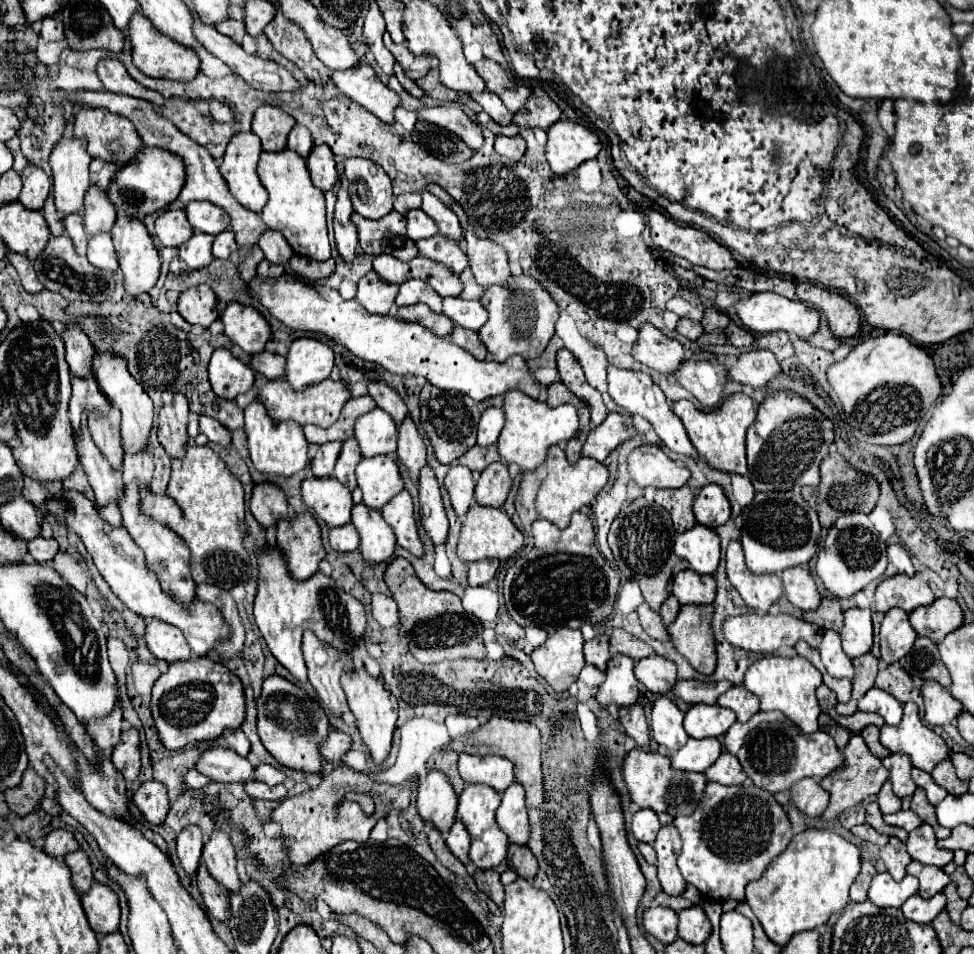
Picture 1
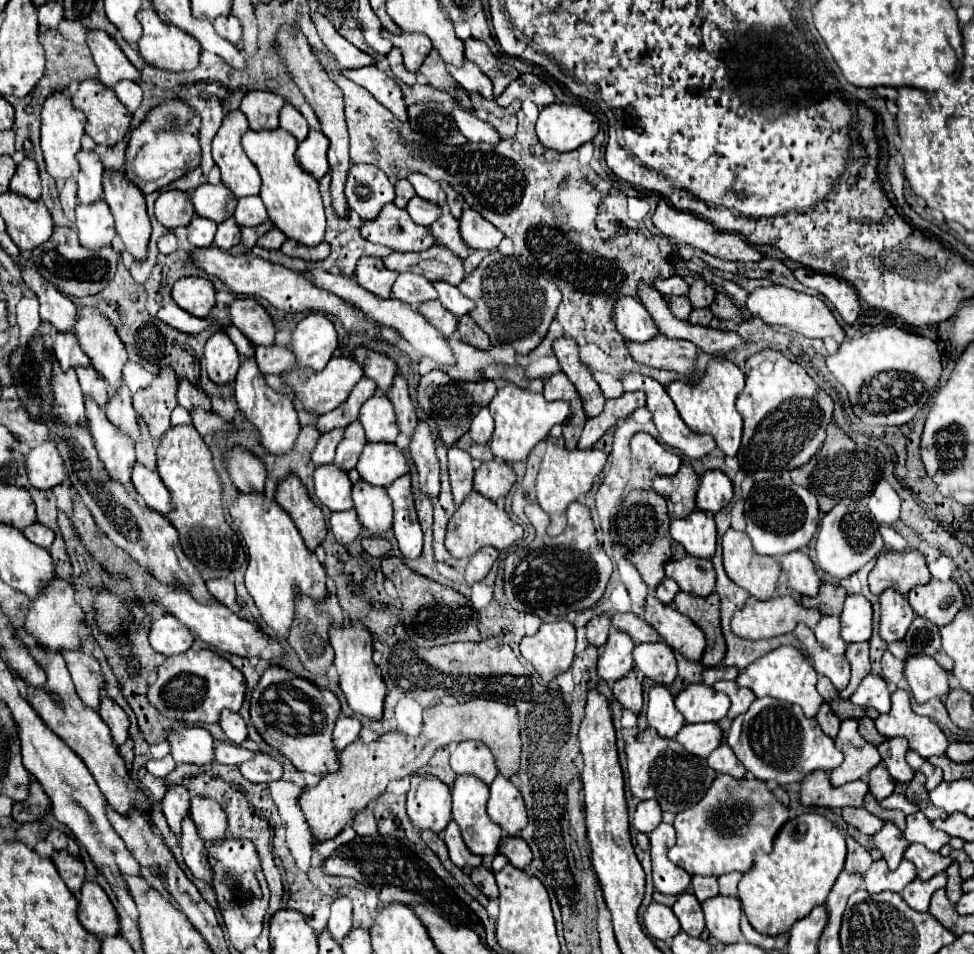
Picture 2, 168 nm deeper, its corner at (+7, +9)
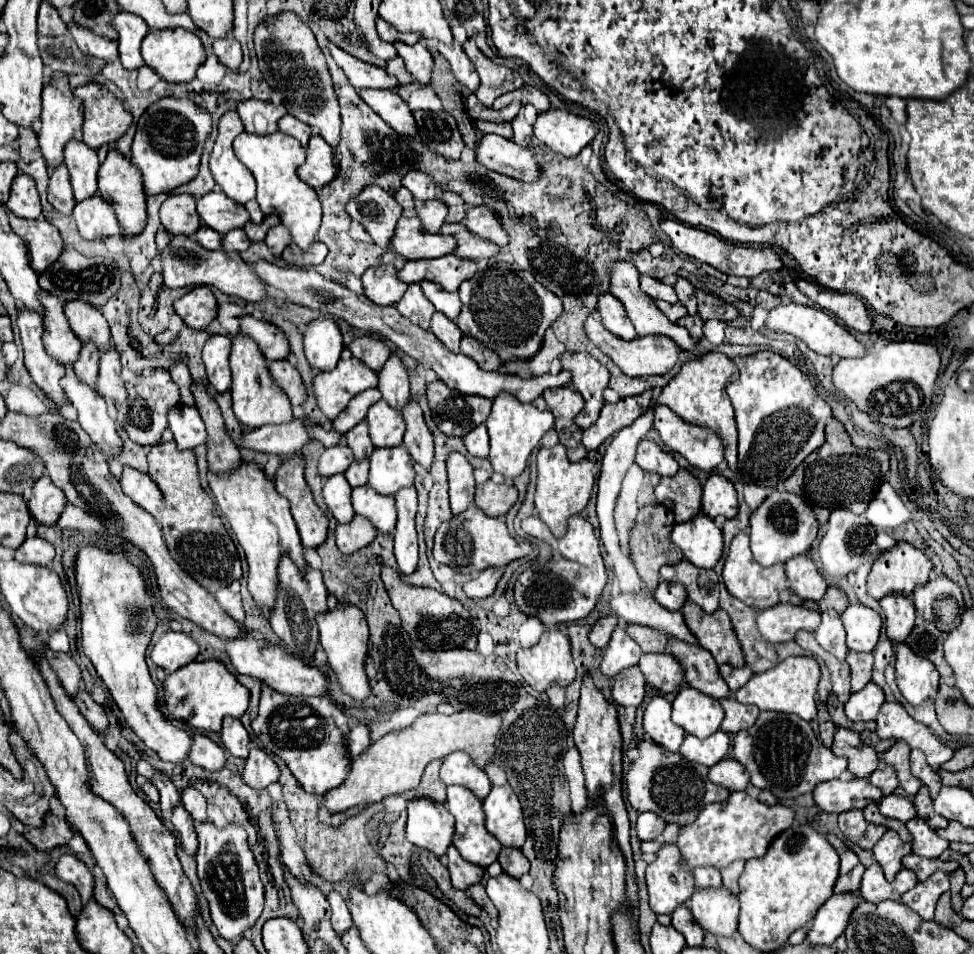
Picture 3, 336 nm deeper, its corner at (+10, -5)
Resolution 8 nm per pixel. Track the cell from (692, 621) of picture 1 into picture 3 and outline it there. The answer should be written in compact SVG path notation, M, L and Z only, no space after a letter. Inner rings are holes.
M688 600L682 606L682 614L692 634L700 640L700 646L710 650L718 664L728 662L736 668L744 666L742 646L738 644L738 638L734 636L734 628L730 624L730 616L724 610L706 614L702 612L702 608L698 608L698 604Z

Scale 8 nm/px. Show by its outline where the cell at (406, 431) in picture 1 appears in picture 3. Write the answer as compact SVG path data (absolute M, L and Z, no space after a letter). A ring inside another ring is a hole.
M390 354L382 372L378 372L378 390L382 392L382 400L386 400L392 408L404 408L410 398L408 386L408 370L396 354Z

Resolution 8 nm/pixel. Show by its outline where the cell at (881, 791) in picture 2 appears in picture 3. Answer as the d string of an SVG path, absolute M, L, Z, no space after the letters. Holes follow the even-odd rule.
M886 764L886 766L882 766L882 768L876 768L876 770L872 772L872 776L870 776L870 782L872 782L874 786L882 788L884 796L892 794L892 792L896 790L896 786L898 786L896 772L894 772L894 768L890 768L888 764Z

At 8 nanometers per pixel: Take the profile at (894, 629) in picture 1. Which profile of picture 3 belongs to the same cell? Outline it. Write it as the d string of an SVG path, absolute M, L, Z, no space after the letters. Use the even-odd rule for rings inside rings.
M884 596L880 606L886 616L886 634L892 642L904 642L914 628L916 608L908 596Z

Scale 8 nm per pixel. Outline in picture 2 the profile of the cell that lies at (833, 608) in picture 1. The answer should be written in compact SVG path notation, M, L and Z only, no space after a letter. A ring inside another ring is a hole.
M823 584L819 588L819 594L815 598L803 596L801 604L805 608L817 608L821 614L829 614L829 616L839 616L843 610L843 602L847 598L847 592L843 586L835 586L835 584Z

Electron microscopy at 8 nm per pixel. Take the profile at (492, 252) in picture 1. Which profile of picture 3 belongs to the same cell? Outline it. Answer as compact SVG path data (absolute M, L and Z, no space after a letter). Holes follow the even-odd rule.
M470 208L464 224L470 228L470 232L498 244L500 248L506 248L510 242L508 232L504 232L502 224L498 224L498 216L494 216L494 212L490 212L488 208Z

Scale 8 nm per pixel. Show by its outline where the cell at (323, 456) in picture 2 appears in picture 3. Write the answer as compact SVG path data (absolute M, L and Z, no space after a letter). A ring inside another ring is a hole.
M346 444L326 448L326 452L320 456L318 472L322 478L328 478L328 476L334 476L338 472L346 472L346 468L352 462L354 462L354 454L350 452L350 448Z

